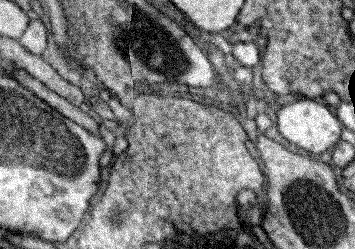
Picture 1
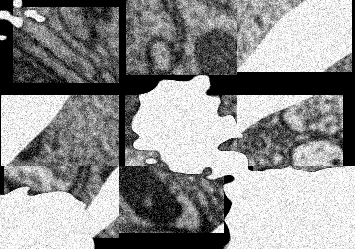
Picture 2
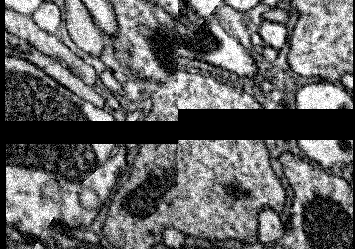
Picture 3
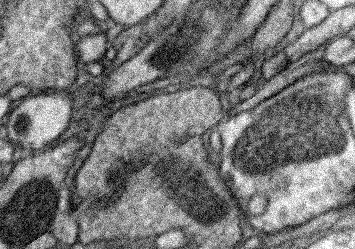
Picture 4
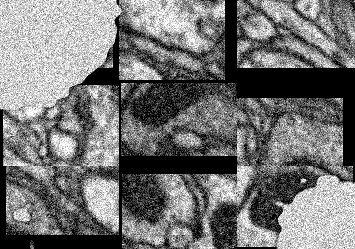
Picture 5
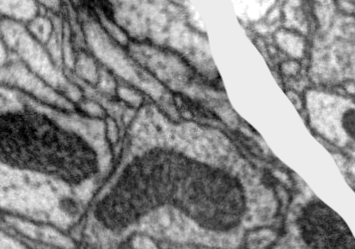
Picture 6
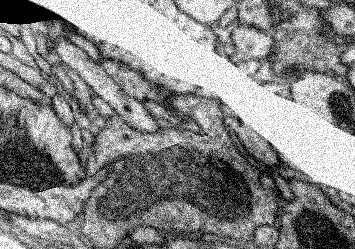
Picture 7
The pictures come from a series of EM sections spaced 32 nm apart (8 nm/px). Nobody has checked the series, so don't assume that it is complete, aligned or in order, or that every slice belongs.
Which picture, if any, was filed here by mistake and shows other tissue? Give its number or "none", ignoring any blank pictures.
none

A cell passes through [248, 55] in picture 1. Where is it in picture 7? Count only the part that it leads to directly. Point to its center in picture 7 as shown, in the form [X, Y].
[257, 46]

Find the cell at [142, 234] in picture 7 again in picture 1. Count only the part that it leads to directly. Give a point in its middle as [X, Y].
[165, 231]

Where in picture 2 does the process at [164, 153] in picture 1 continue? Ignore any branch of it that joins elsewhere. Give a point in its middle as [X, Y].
[89, 111]

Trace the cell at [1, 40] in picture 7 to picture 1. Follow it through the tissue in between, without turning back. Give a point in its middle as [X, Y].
[34, 38]

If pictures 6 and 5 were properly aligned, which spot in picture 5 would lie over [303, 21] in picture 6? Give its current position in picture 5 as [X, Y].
[79, 120]

